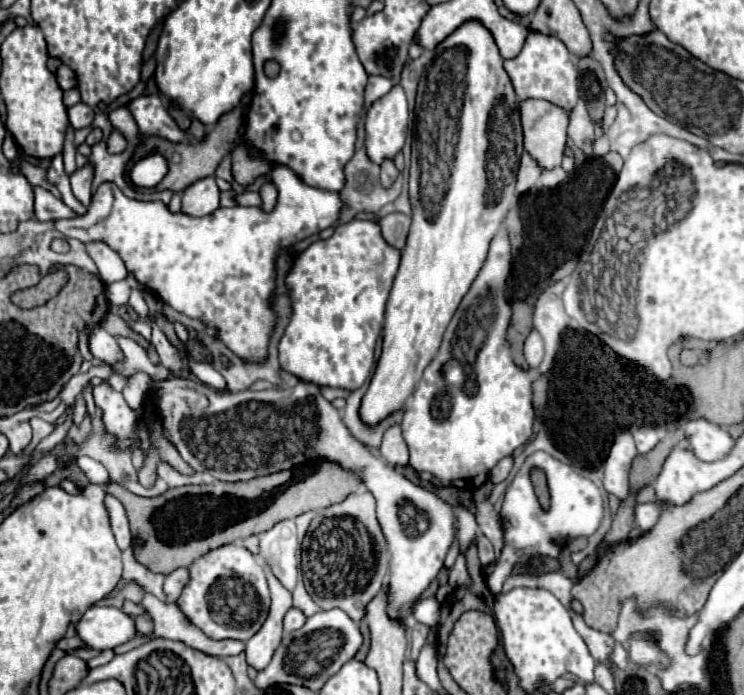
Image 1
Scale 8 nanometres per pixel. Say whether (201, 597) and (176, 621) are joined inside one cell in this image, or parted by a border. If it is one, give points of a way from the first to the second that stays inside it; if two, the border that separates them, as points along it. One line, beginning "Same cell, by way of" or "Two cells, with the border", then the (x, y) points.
Two cells, with the border (177, 603), (181, 608), (182, 614), (208, 638), (217, 641), (234, 639), (244, 641), (245, 643)

